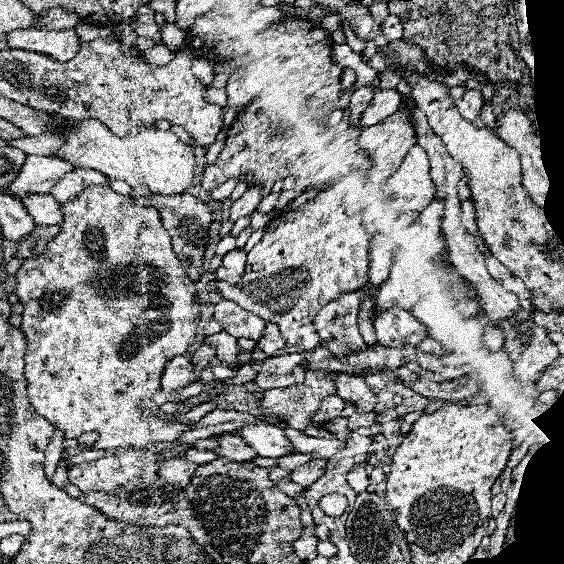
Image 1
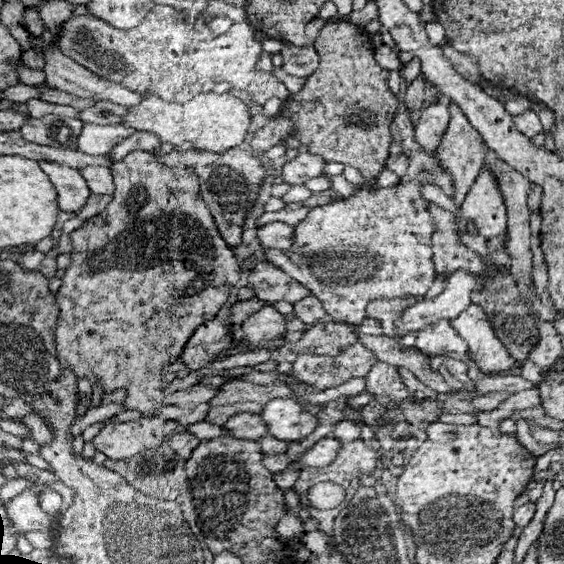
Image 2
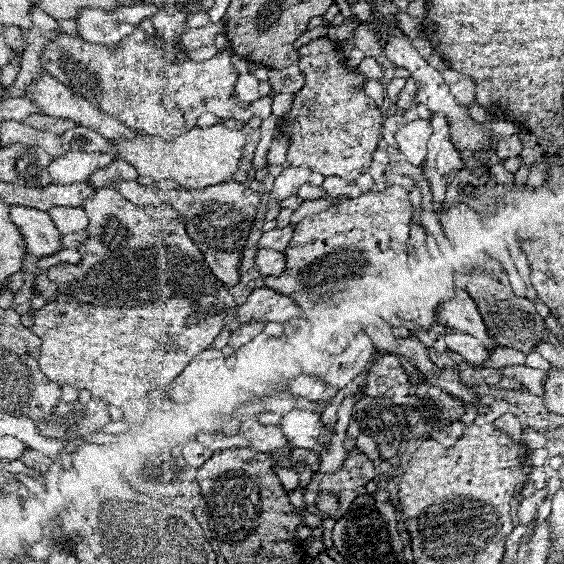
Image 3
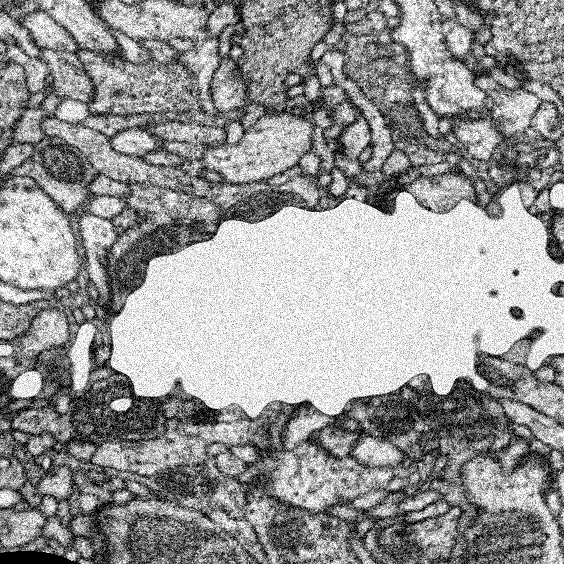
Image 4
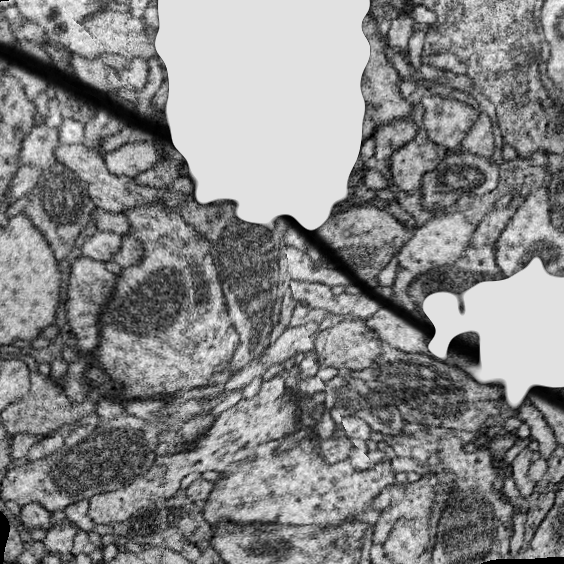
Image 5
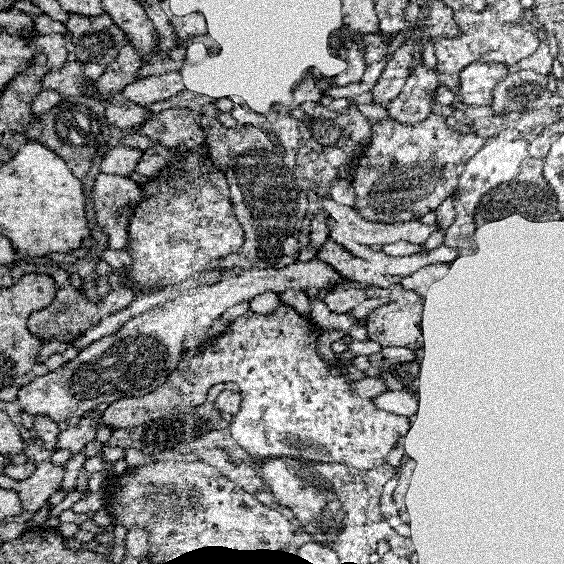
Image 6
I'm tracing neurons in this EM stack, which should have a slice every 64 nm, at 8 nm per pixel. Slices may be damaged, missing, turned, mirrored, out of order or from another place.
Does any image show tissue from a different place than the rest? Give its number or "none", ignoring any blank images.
none

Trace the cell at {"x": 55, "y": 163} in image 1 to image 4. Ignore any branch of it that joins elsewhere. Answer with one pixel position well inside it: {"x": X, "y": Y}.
{"x": 136, "y": 142}

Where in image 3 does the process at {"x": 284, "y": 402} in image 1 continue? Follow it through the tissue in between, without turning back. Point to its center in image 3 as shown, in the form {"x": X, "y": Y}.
{"x": 340, "y": 371}

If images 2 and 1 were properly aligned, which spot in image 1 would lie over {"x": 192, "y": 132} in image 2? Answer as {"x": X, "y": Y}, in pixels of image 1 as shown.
{"x": 146, "y": 173}

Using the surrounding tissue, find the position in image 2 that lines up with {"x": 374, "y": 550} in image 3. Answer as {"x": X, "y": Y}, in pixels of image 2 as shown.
{"x": 379, "y": 545}

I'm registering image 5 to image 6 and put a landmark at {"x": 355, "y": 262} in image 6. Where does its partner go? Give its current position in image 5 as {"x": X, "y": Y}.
{"x": 310, "y": 290}

